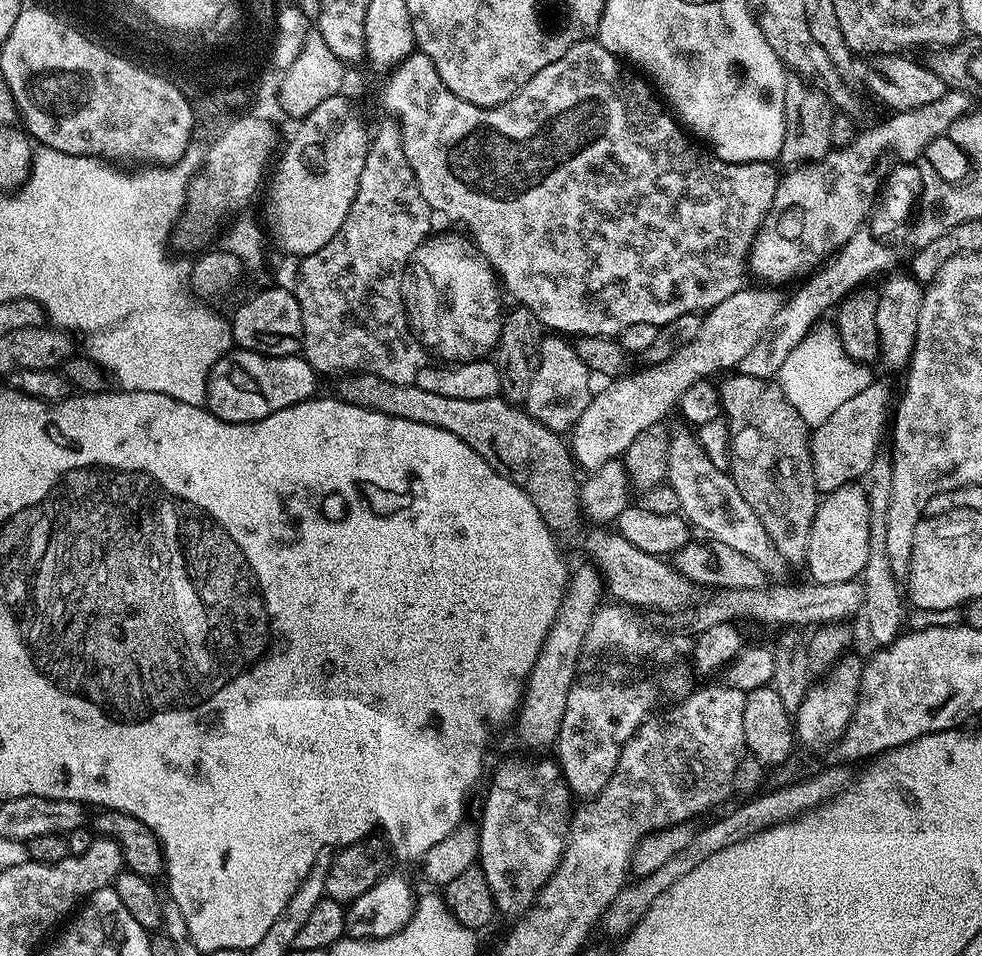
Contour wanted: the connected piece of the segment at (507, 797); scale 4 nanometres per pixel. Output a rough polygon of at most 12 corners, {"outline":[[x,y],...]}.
{"outline":[[555,759],[492,776],[478,866],[502,917],[554,874],[574,797]]}

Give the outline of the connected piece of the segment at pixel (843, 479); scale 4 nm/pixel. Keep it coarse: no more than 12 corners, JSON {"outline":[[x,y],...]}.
{"outline":[[873,382],[810,432],[817,493],[867,477],[889,424]]}

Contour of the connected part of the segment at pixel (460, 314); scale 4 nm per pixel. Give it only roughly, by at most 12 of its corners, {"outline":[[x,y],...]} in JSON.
{"outline":[[429,235],[410,324],[444,362],[483,360],[506,308],[475,240]]}

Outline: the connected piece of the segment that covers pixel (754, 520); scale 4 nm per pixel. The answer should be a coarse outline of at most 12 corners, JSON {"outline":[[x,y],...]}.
{"outline":[[691,431],[671,433],[666,483],[705,537],[783,577],[758,514]]}

